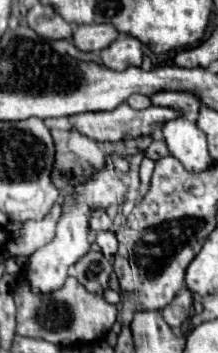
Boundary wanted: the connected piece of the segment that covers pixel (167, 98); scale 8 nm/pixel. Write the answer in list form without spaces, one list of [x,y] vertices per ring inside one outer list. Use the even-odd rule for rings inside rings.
[[[155,92],[149,98],[151,98],[151,104],[155,104],[155,106],[177,108],[177,110],[183,110],[187,120],[191,120],[191,122],[197,120],[197,112],[199,112],[201,102],[193,94],[187,94],[187,92]]]

